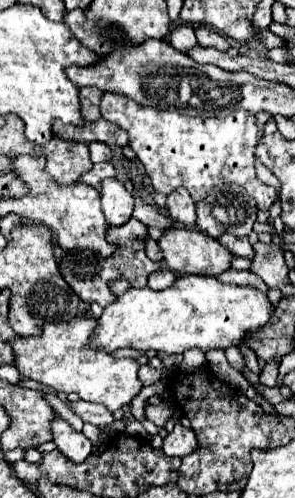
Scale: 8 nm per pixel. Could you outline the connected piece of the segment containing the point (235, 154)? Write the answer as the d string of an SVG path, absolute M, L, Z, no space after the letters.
M106 93L102 97L100 111L106 121L128 133L130 147L146 167L146 173L156 191L168 195L174 189L184 187L194 201L200 201L212 187L222 183L236 183L256 199L260 209L270 209L274 203L276 189L258 181L254 173L254 147L258 129L256 119L246 111L238 111L238 115L224 119L202 119L178 115L176 109L160 111L156 107L140 107L138 103L114 93Z

